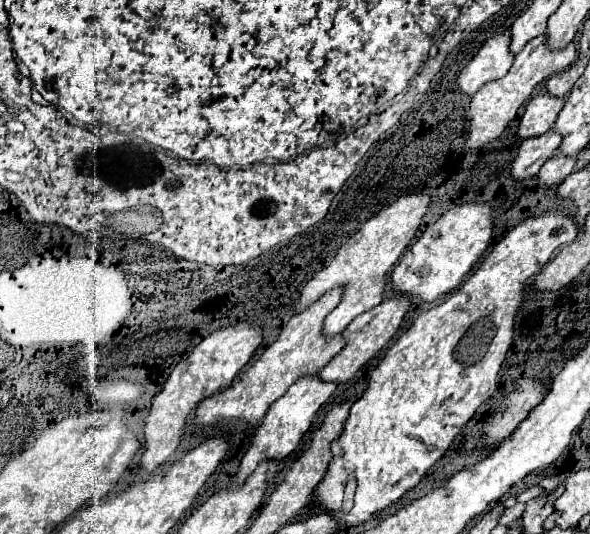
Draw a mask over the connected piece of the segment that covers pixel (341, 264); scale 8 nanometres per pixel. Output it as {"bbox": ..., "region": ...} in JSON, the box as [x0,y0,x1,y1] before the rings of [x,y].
{"bbox":[296,194,430,336],"region":[[[404,194],[404,196],[398,196],[392,204],[384,206],[378,214],[374,214],[356,232],[356,236],[352,236],[340,248],[340,252],[334,256],[334,260],[320,272],[316,272],[316,276],[304,286],[300,302],[296,306],[296,312],[304,310],[308,304],[318,300],[324,292],[328,292],[328,288],[342,284],[342,288],[344,288],[342,302],[334,308],[334,312],[328,316],[326,326],[324,326],[324,334],[334,336],[334,334],[342,332],[356,316],[378,306],[384,300],[386,278],[390,276],[392,268],[396,266],[400,254],[406,250],[406,246],[416,236],[416,232],[422,224],[422,218],[428,212],[428,206],[430,206],[428,194]]]}

